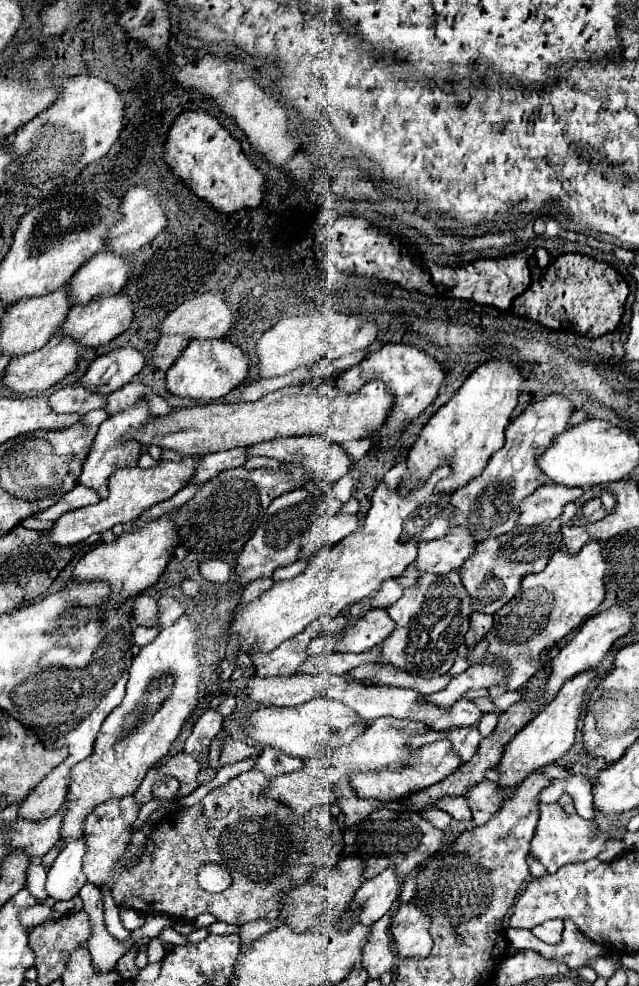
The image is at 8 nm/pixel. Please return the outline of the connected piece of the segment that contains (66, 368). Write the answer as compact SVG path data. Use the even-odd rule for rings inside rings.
M53 337L45 347L37 349L37 351L31 351L21 357L13 357L5 369L3 385L17 393L43 393L45 389L53 387L57 381L65 379L67 375L71 375L77 369L81 351L83 351L83 347L81 347L81 343L77 343L77 339Z

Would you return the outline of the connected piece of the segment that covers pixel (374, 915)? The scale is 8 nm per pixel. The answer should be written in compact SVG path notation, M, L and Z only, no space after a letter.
M385 869L373 879L367 879L355 893L355 907L363 907L363 913L359 915L359 921L363 925L375 923L379 917L383 917L387 911L391 911L393 903L397 901L401 893L401 883L397 881L397 873L391 869Z

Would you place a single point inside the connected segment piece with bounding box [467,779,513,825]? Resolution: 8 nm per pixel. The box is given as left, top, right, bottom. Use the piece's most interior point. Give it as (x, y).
(485, 799)

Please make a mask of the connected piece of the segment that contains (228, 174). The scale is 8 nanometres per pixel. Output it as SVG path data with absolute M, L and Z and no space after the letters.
M201 109L185 111L177 117L167 135L165 161L177 177L201 199L221 213L257 207L263 201L267 183L259 167L243 153L241 143L221 125L221 121Z

